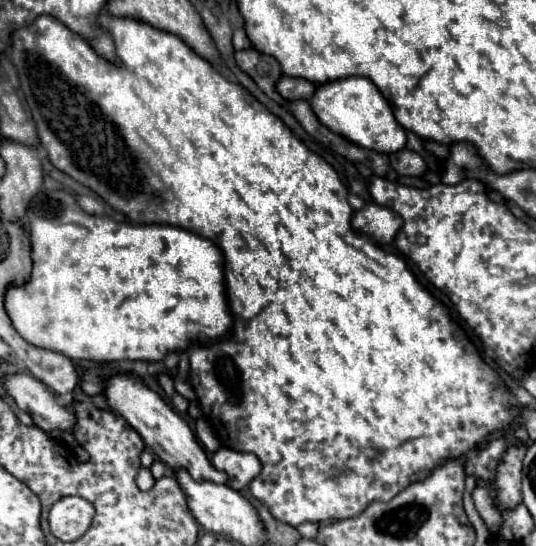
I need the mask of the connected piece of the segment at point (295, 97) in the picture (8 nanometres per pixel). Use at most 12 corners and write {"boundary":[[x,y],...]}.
{"boundary":[[282,77],[276,85],[286,101],[310,99],[316,85]]}

